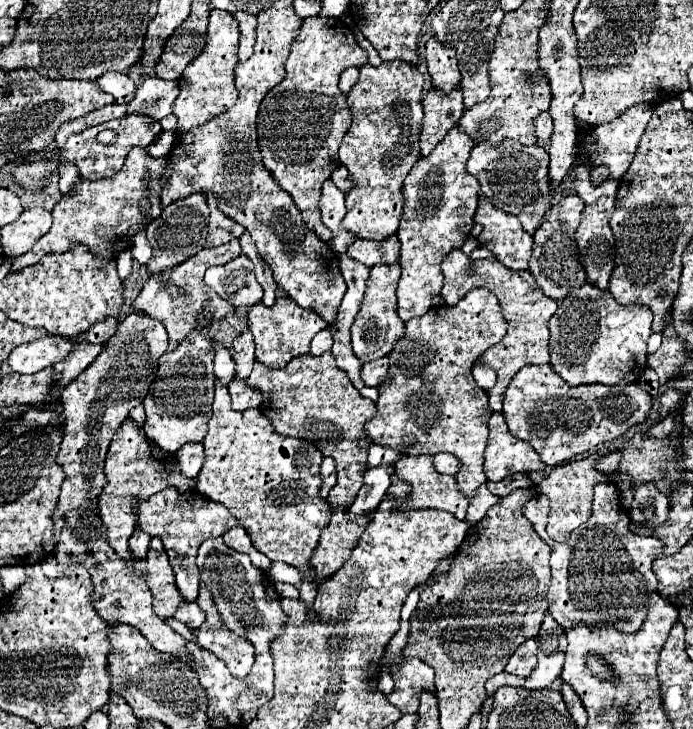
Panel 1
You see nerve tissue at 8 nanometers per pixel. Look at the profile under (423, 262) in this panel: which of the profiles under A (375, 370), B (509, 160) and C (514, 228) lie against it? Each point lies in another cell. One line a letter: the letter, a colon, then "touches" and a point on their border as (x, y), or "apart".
A: apart
B: touches (470, 173)
C: touches (476, 208)

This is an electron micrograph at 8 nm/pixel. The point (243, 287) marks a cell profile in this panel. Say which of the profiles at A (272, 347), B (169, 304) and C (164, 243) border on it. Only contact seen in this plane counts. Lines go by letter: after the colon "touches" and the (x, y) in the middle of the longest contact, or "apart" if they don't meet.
A: touches (253, 304)
B: touches (211, 287)
C: apart

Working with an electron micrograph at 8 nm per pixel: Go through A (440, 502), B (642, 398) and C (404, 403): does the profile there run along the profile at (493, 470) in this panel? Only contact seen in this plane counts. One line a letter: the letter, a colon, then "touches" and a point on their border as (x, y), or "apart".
A: apart
B: touches (522, 439)
C: touches (485, 448)

